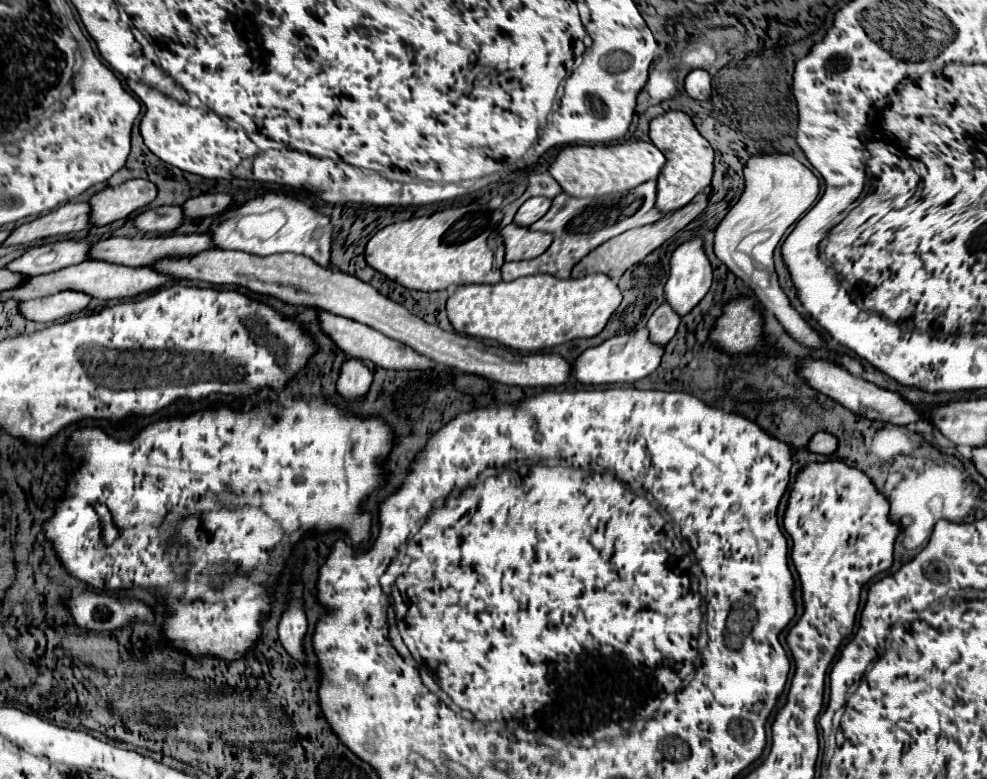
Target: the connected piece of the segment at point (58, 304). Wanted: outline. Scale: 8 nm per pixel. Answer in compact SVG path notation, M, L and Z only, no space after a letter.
M60 291L48 297L20 303L20 313L30 321L56 321L78 313L90 303L90 297L80 291Z

